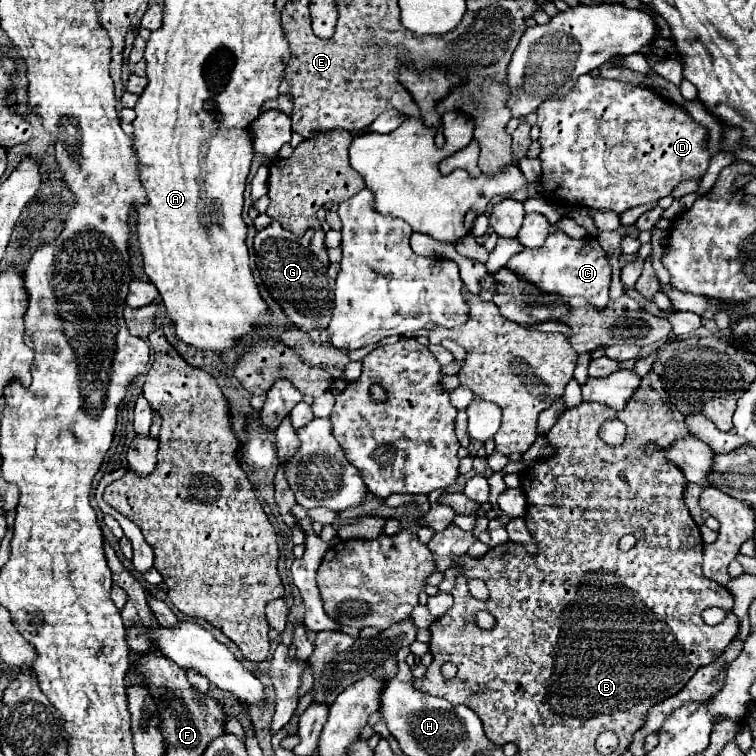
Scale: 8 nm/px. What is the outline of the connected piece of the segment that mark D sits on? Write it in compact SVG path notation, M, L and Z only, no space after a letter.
M585 74L561 100L545 100L537 108L541 128L541 196L555 202L587 206L599 212L625 212L639 204L669 196L671 190L689 178L701 178L709 166L707 130L679 106L665 102L657 92L621 80L605 80Z

